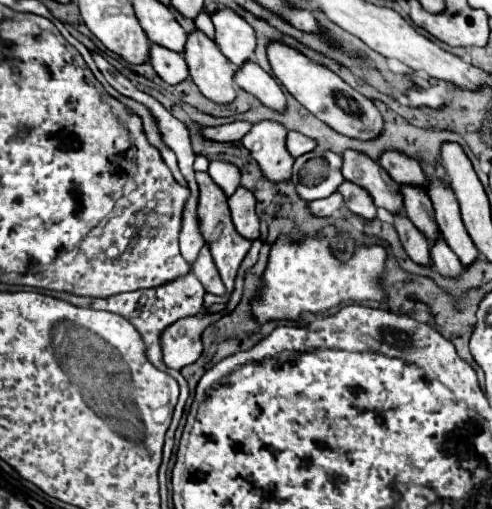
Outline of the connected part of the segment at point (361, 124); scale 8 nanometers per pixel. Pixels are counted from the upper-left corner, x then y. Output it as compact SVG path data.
M270 43L268 59L270 59L276 79L286 87L286 91L302 107L306 107L314 117L318 117L322 123L326 123L330 129L334 129L340 135L360 139L360 141L372 141L382 135L384 119L382 119L380 111L374 107L374 103L370 99L366 99L364 95L360 95L358 91L354 91L348 83L344 83L328 67L312 63L308 57L290 49L284 43Z

